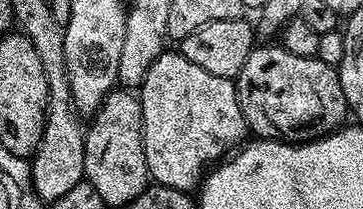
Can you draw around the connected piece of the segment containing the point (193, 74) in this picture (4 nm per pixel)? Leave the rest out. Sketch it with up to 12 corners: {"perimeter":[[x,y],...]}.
{"perimeter":[[166,50],[139,88],[149,178],[196,192],[240,148],[236,82]]}

